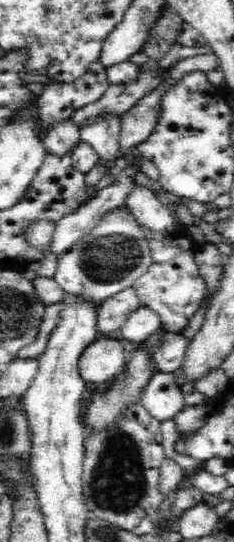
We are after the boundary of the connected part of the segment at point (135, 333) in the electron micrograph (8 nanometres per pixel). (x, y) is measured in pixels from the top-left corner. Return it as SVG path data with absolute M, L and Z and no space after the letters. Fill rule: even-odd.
M140 305L127 317L117 336L124 342L131 341L139 344L143 339L160 331L161 325L162 322L156 312Z

